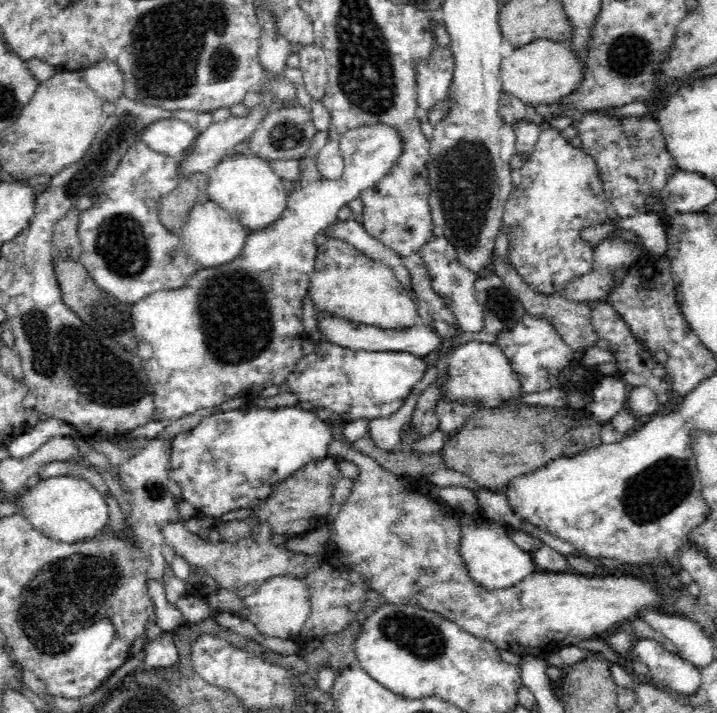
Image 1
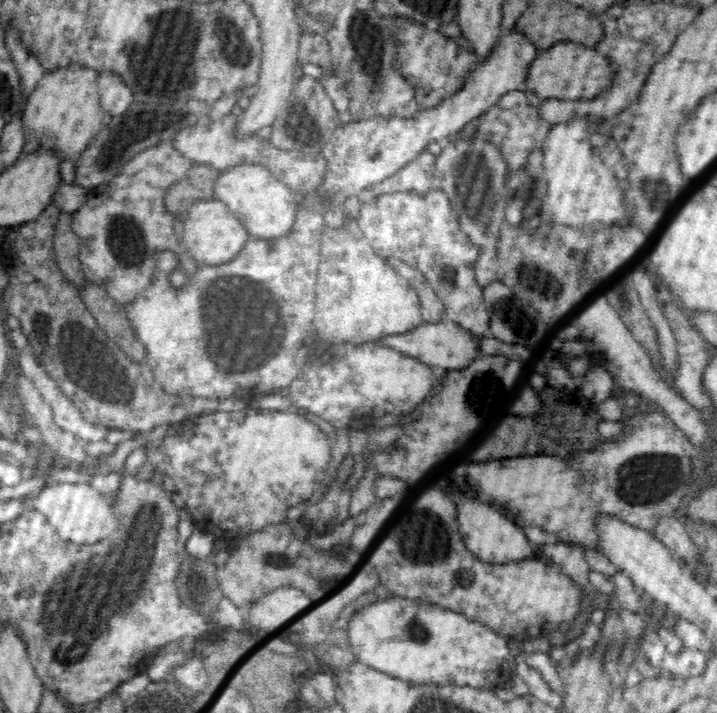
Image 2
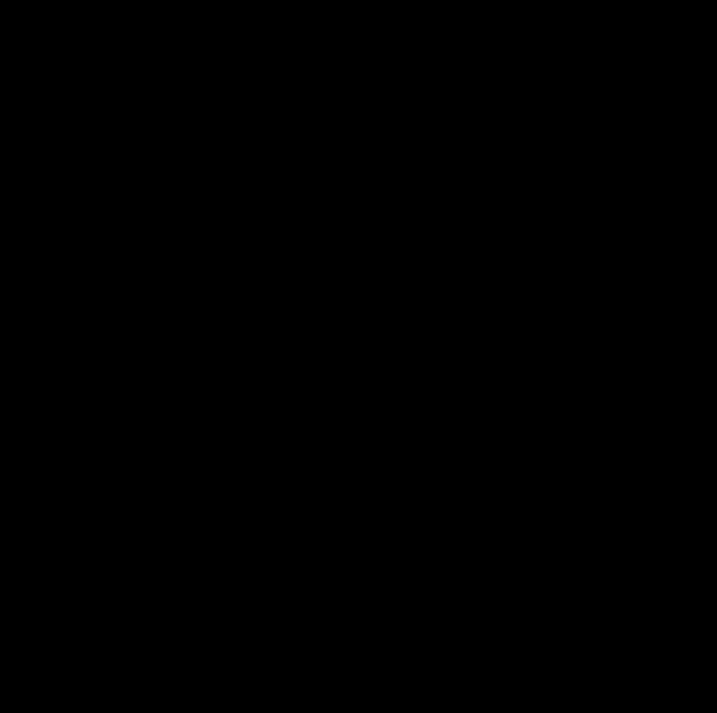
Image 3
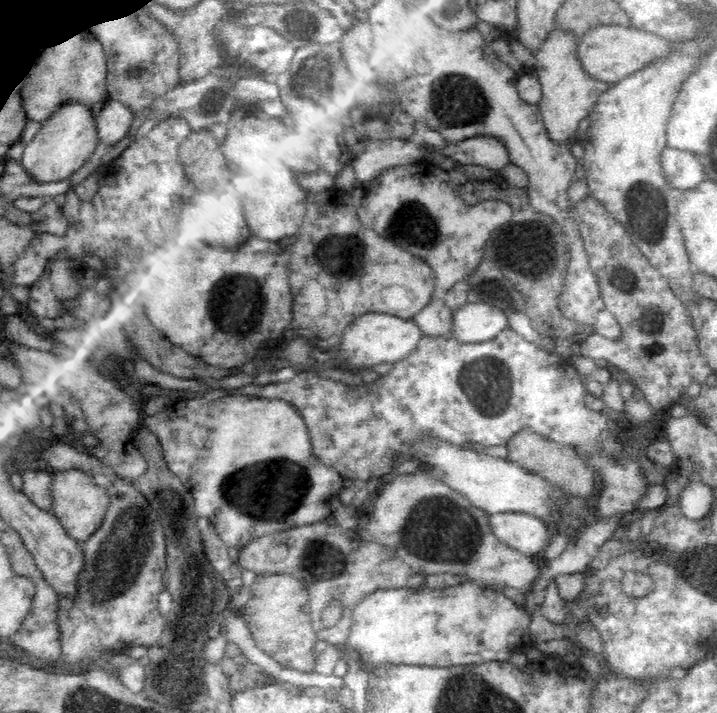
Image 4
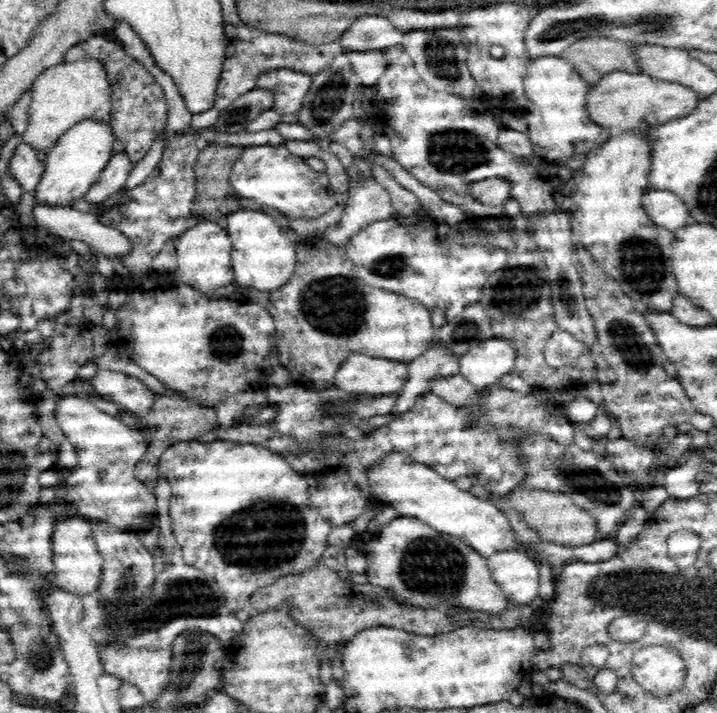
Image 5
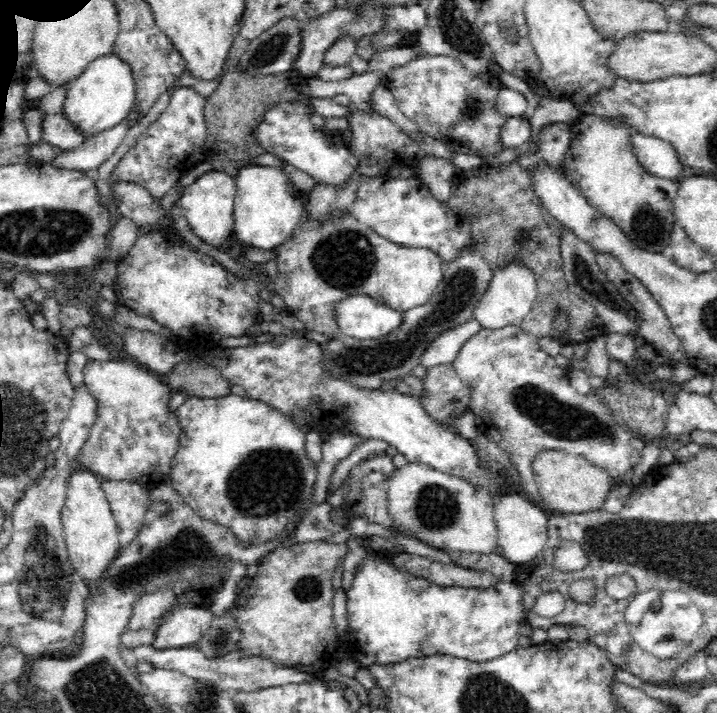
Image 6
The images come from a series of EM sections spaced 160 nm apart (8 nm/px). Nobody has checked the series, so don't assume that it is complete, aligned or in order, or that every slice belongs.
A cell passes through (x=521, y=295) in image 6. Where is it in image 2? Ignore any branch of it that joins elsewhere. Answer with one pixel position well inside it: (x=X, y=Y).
(x=447, y=347)

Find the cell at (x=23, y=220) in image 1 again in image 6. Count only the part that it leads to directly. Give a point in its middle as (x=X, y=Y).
(x=98, y=100)

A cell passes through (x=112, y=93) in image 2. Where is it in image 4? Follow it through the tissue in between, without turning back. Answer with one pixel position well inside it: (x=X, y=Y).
(x=113, y=123)

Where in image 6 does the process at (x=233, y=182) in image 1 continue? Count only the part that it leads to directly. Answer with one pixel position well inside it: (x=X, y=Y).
(x=268, y=207)

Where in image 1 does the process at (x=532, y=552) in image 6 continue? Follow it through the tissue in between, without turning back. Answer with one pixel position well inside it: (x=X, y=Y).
(x=494, y=561)

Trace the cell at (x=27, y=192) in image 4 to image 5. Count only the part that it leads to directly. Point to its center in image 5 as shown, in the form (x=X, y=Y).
(x=65, y=221)

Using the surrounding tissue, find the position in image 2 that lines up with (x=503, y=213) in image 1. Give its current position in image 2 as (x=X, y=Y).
(x=512, y=222)

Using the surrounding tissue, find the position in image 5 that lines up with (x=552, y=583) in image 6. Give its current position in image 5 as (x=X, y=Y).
(x=549, y=627)

